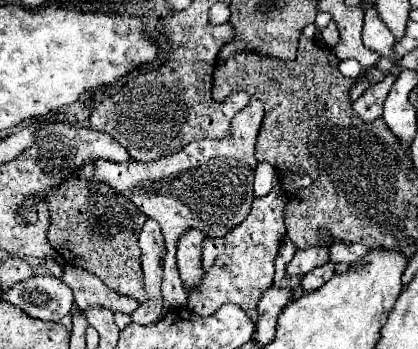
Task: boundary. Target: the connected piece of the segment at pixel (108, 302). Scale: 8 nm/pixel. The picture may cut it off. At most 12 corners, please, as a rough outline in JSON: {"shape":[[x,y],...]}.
{"shape":[[64,266],[80,310],[132,314],[136,300],[114,292],[84,268]]}

